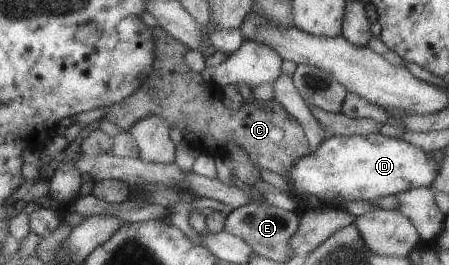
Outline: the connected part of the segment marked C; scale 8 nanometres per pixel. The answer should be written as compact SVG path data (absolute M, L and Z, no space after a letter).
M162 26L153 29L157 48L155 69L141 90L125 100L107 108L105 119L119 124L126 131L132 131L141 121L159 114L163 116L174 133L187 136L189 142L202 152L218 156L231 156L233 146L243 146L253 166L259 170L271 170L287 179L293 164L312 154L304 130L299 122L284 110L277 100L244 103L239 110L227 108L222 88L210 84L204 74L193 71L187 63L191 46L174 38Z

